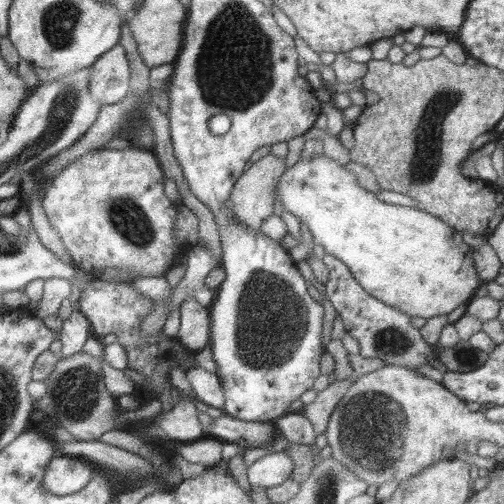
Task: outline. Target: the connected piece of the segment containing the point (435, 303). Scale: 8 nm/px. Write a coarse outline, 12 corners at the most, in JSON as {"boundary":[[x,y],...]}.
{"boundary":[[325,154],[275,198],[370,296],[448,315],[484,284],[462,232]]}

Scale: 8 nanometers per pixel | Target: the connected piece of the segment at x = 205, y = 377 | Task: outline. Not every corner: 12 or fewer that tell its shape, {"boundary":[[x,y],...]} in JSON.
{"boundary":[[198,366],[187,379],[200,407],[225,407],[216,373]]}

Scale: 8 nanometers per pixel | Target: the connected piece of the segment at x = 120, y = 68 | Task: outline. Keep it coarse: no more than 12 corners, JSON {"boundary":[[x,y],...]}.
{"boundary":[[118,43],[91,66],[103,105],[131,92],[131,69]]}

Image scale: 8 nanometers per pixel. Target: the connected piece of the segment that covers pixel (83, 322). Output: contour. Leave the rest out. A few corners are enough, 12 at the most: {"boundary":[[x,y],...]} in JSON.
{"boundary":[[78,306],[63,321],[58,336],[60,357],[82,351],[92,334],[90,321]]}

